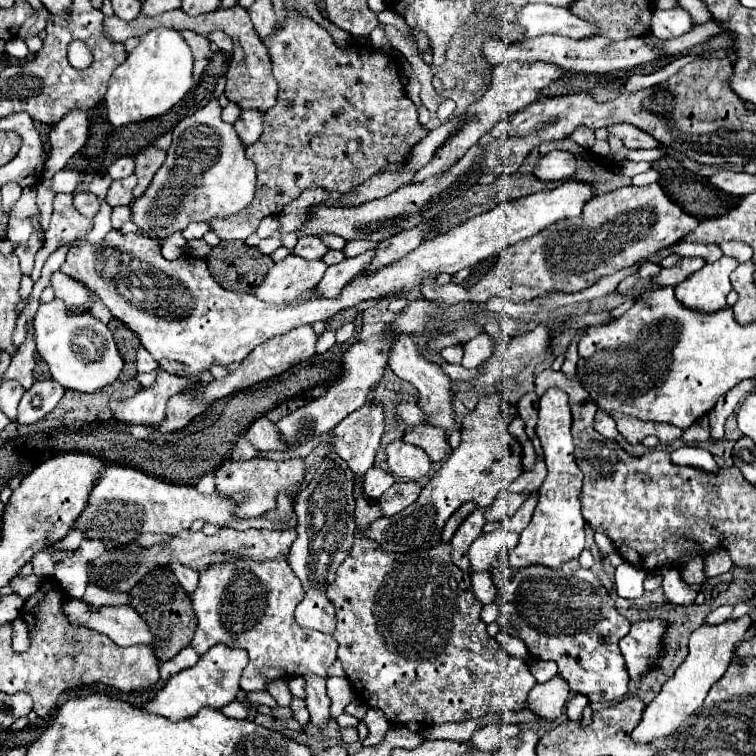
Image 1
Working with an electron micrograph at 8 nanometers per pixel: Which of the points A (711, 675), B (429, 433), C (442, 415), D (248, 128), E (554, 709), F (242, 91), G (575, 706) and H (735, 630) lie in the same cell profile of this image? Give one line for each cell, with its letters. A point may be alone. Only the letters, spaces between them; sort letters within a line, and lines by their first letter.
A H
B
C
D
E
F
G

